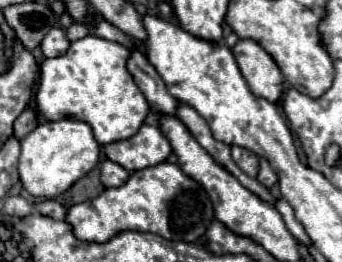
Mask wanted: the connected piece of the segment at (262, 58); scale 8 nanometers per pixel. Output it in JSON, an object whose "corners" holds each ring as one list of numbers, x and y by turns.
{"corners":[[240,40,232,52,250,90,258,98,266,98,276,104,282,96,284,78,270,54,266,54,254,40]]}

